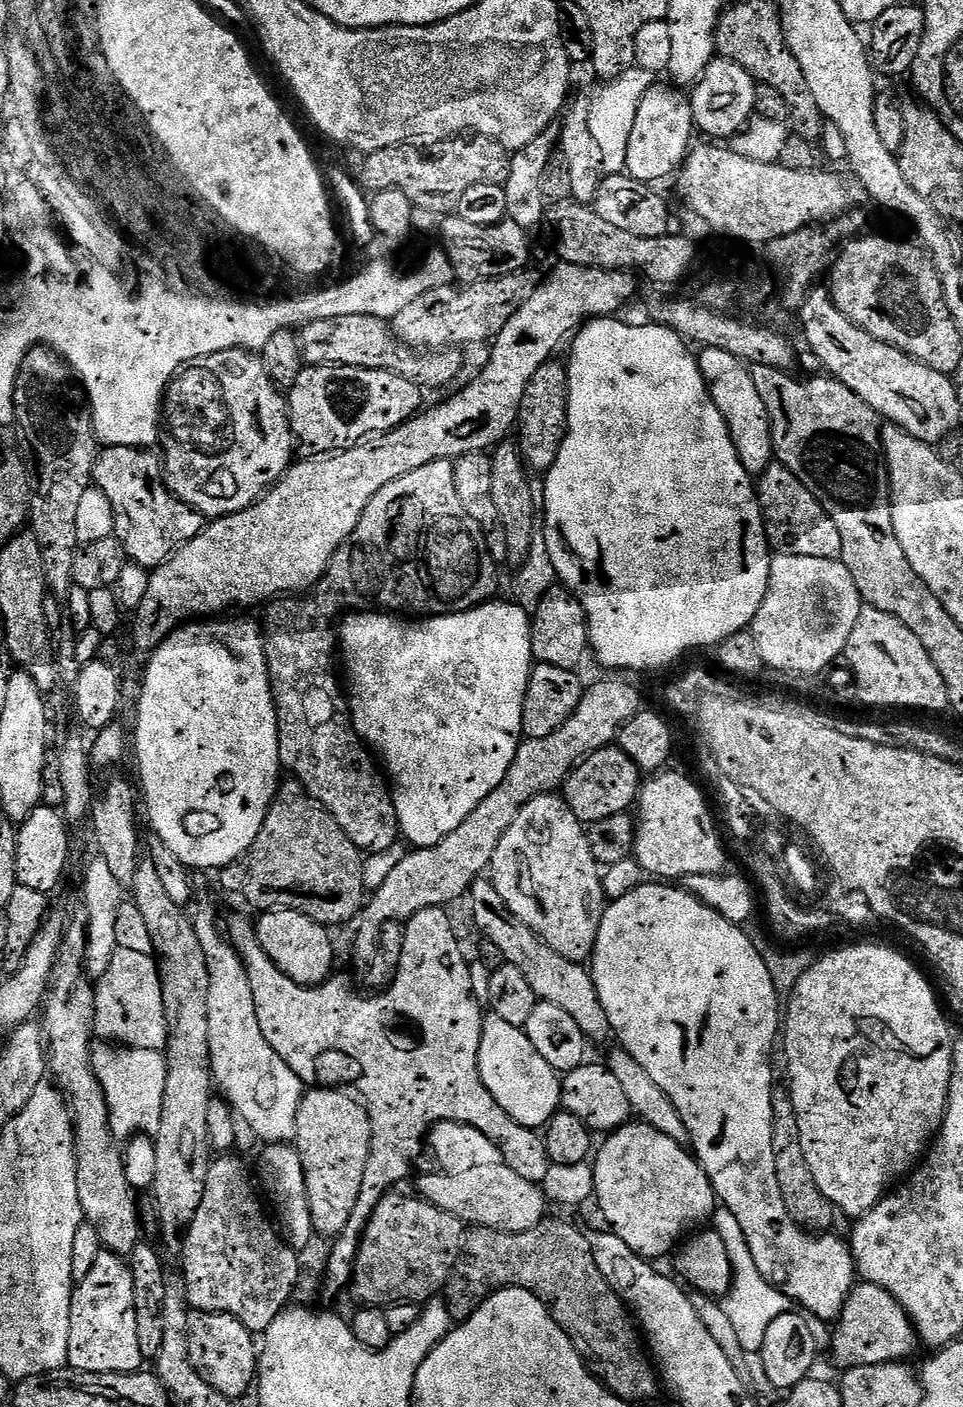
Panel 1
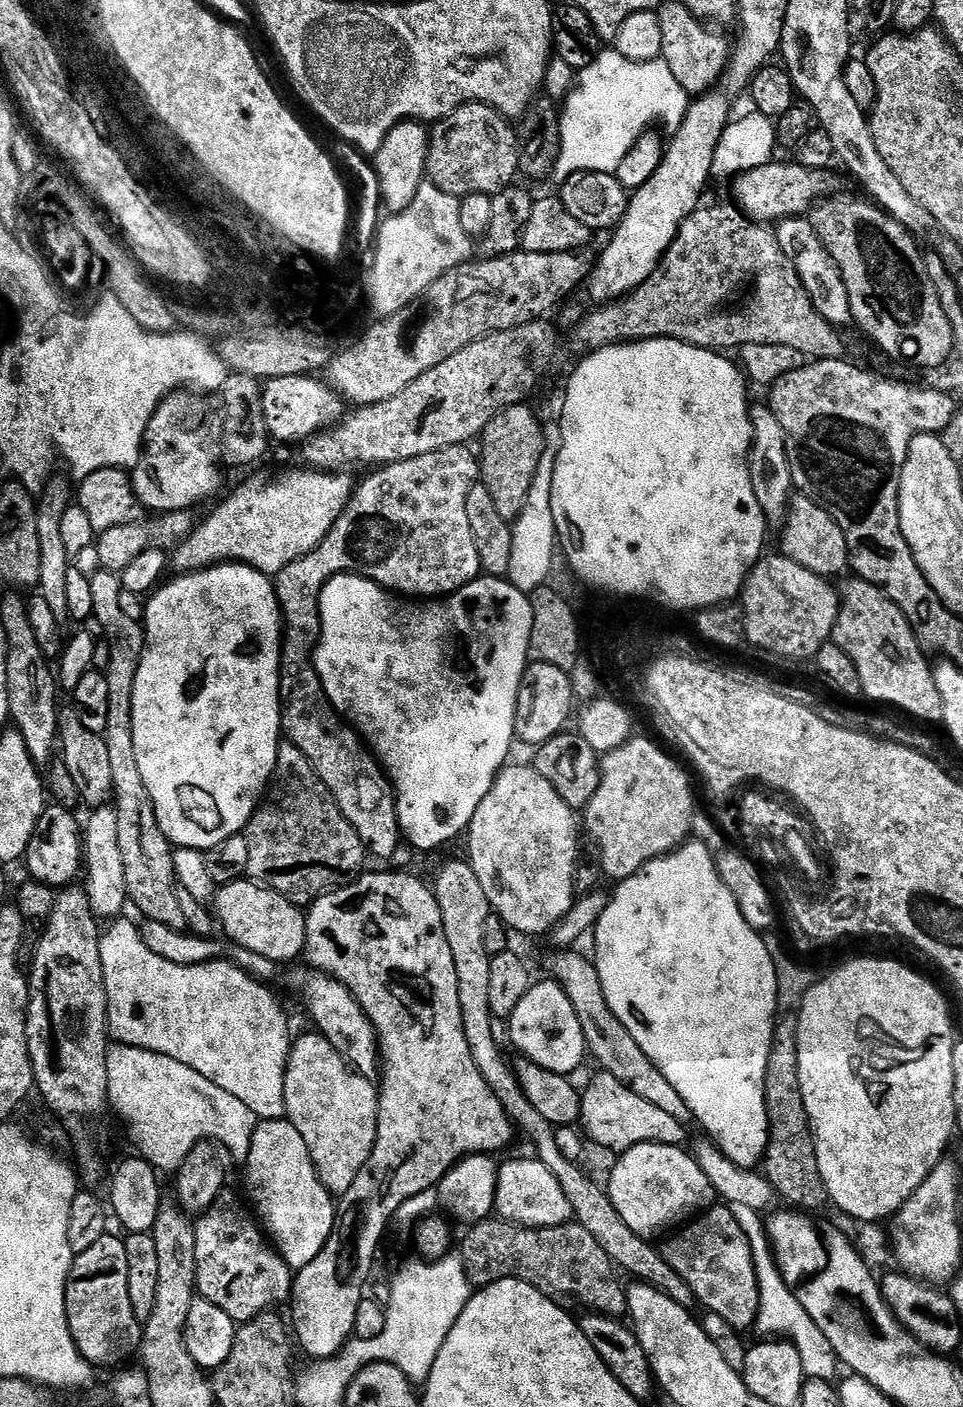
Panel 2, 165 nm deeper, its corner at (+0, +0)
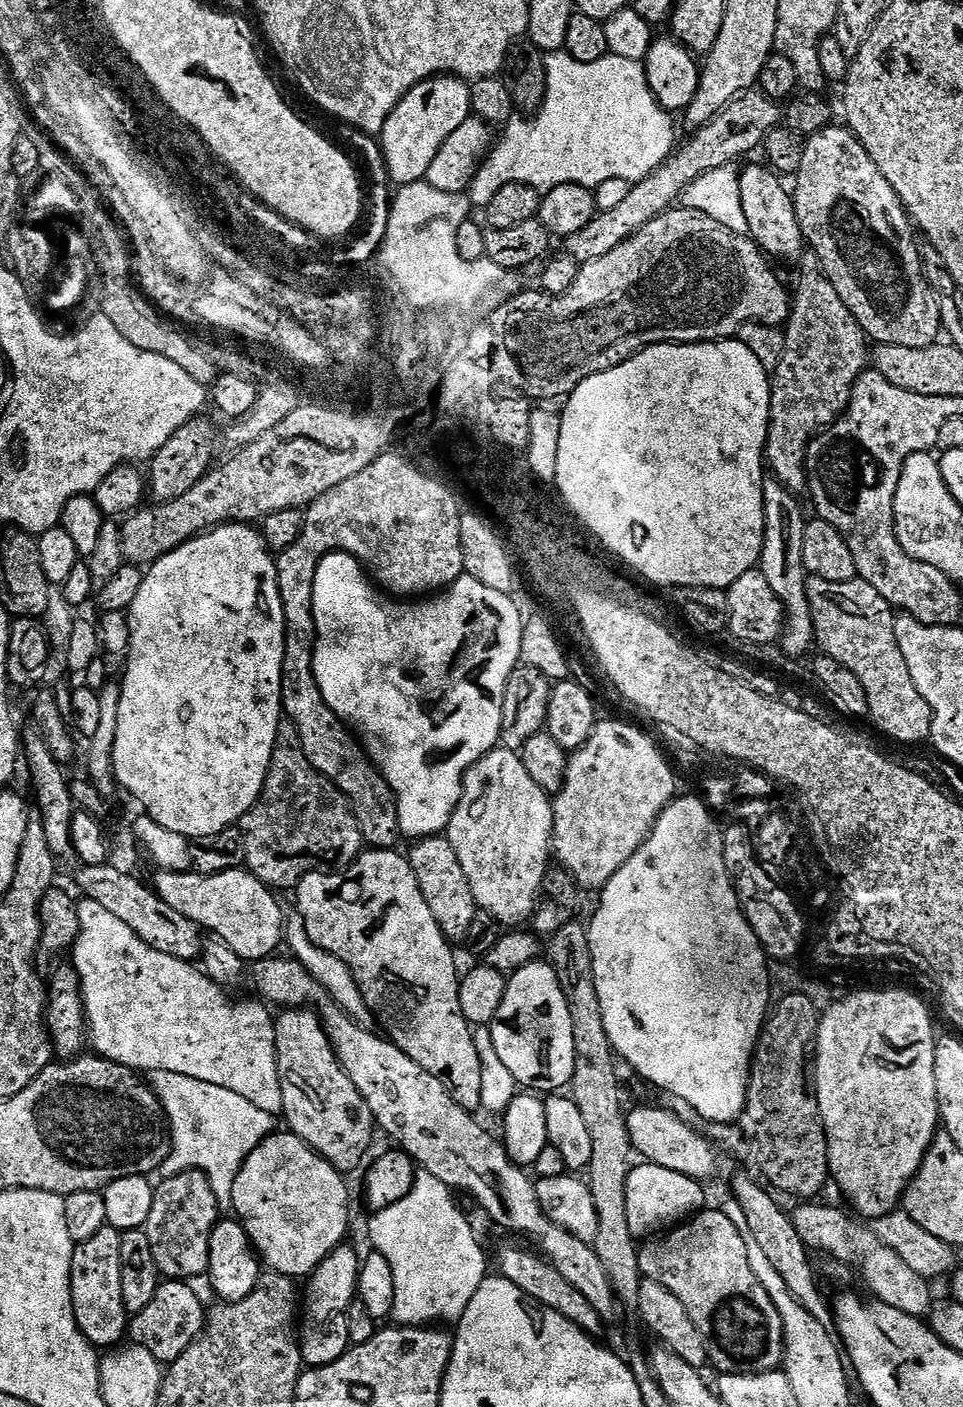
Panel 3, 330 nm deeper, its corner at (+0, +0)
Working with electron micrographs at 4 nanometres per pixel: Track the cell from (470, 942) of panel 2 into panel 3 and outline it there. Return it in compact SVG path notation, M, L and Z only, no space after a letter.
M441 834L415 841L411 847L412 852L407 853L408 861L414 870L414 878L418 878L422 898L426 898L430 914L434 914L434 922L438 922L448 941L467 941L470 925L474 922L478 909L474 890L470 890L470 882L466 882L462 862L458 862L458 854L454 854L454 846L450 846L447 835Z

